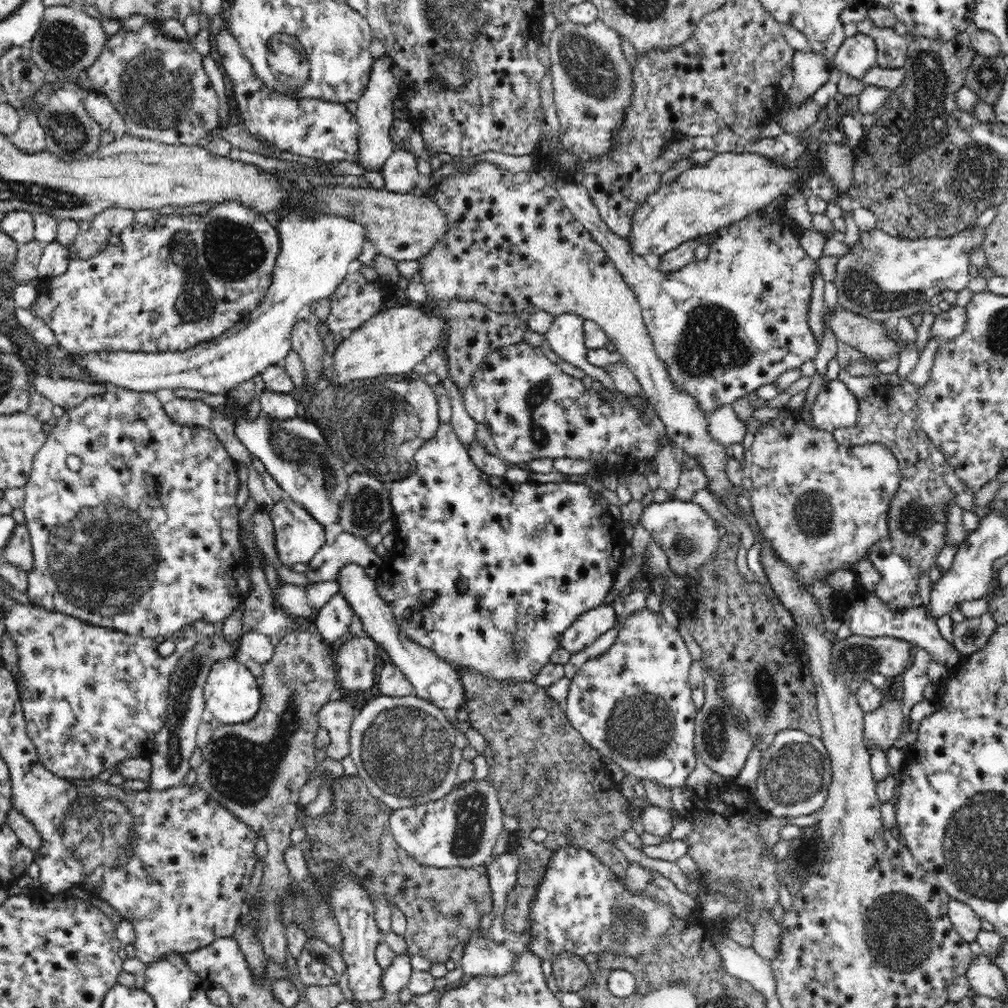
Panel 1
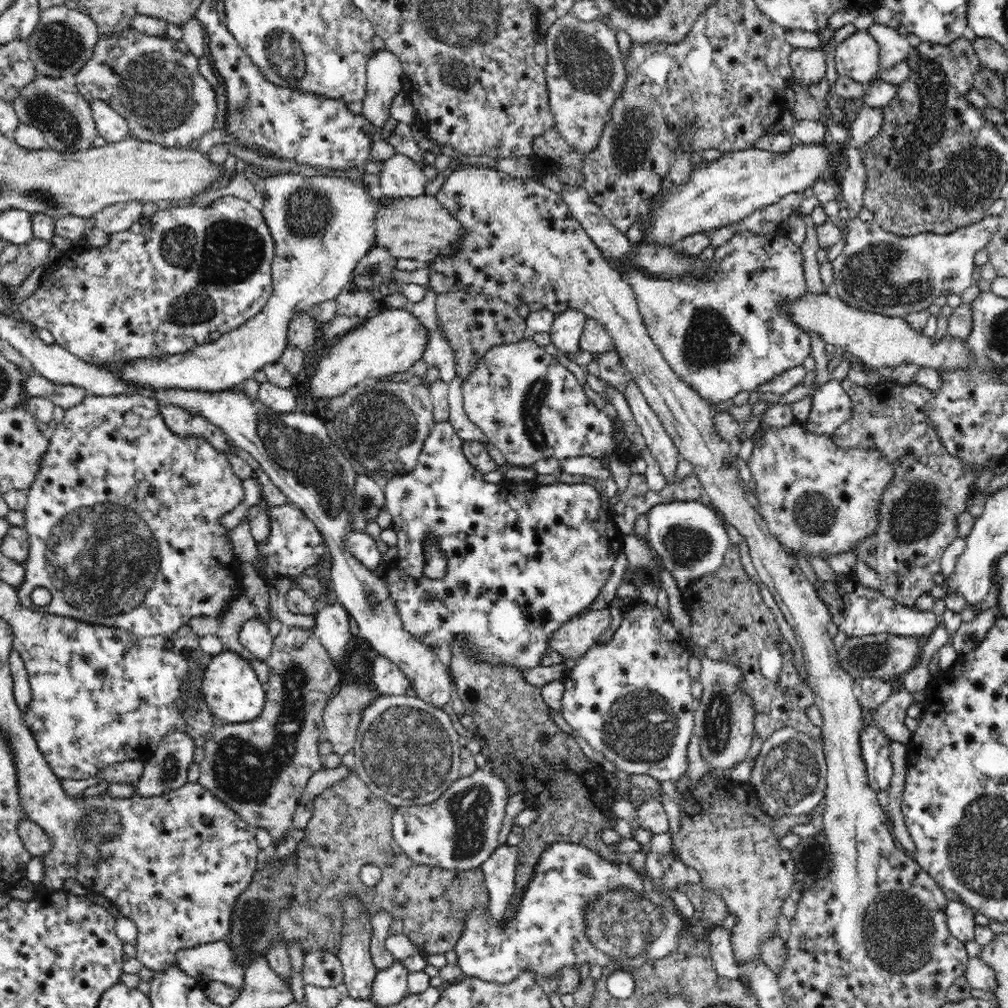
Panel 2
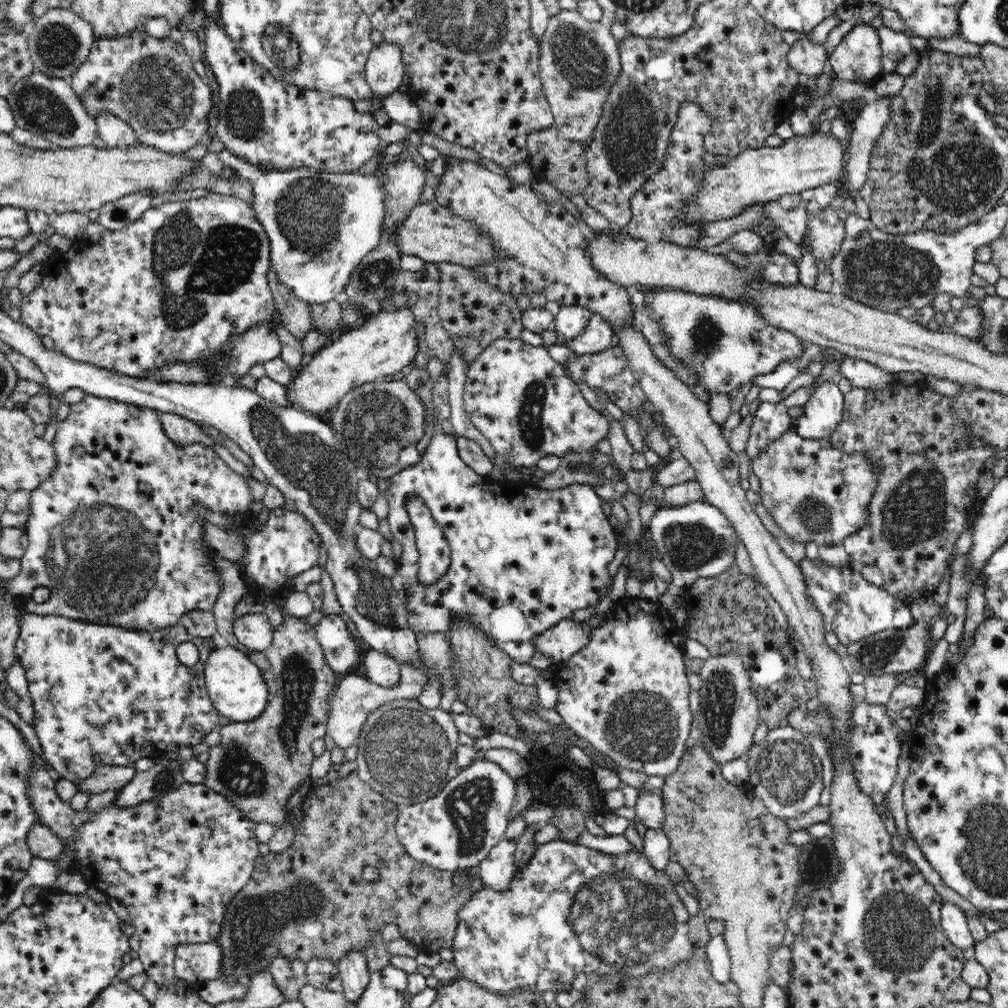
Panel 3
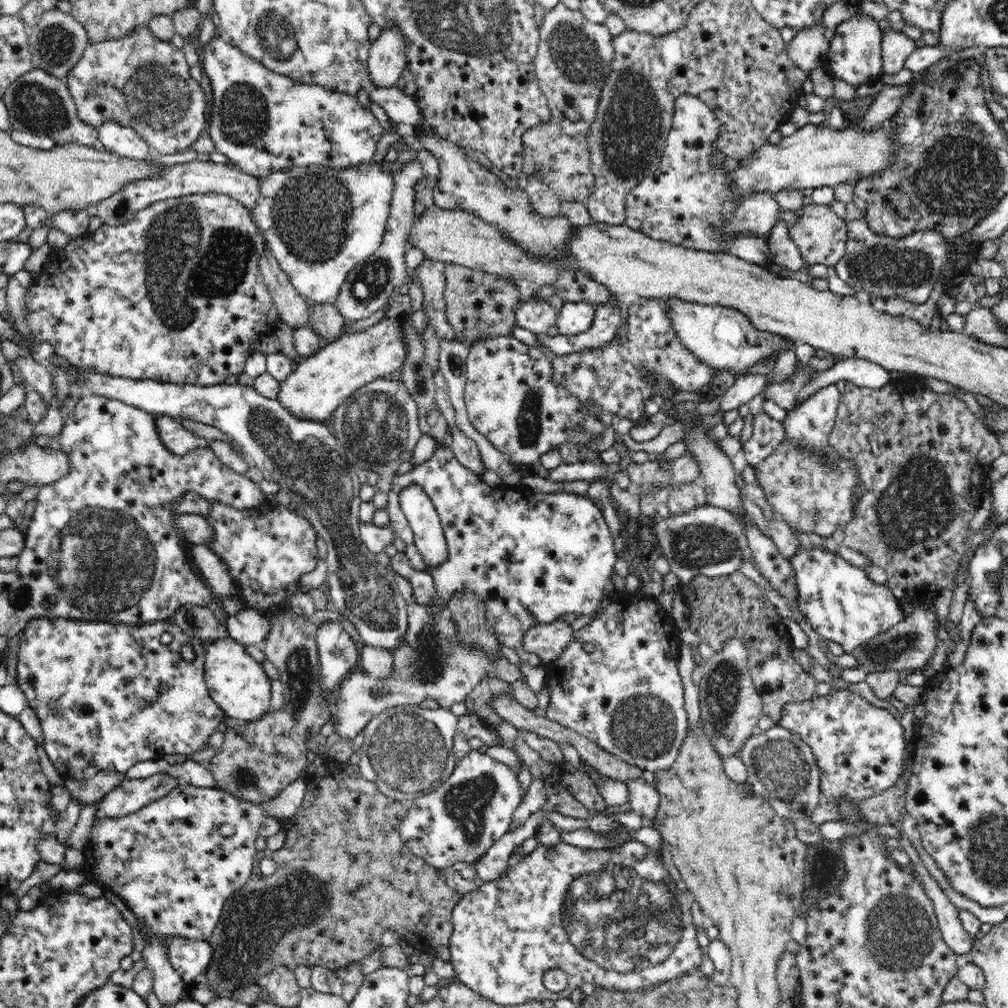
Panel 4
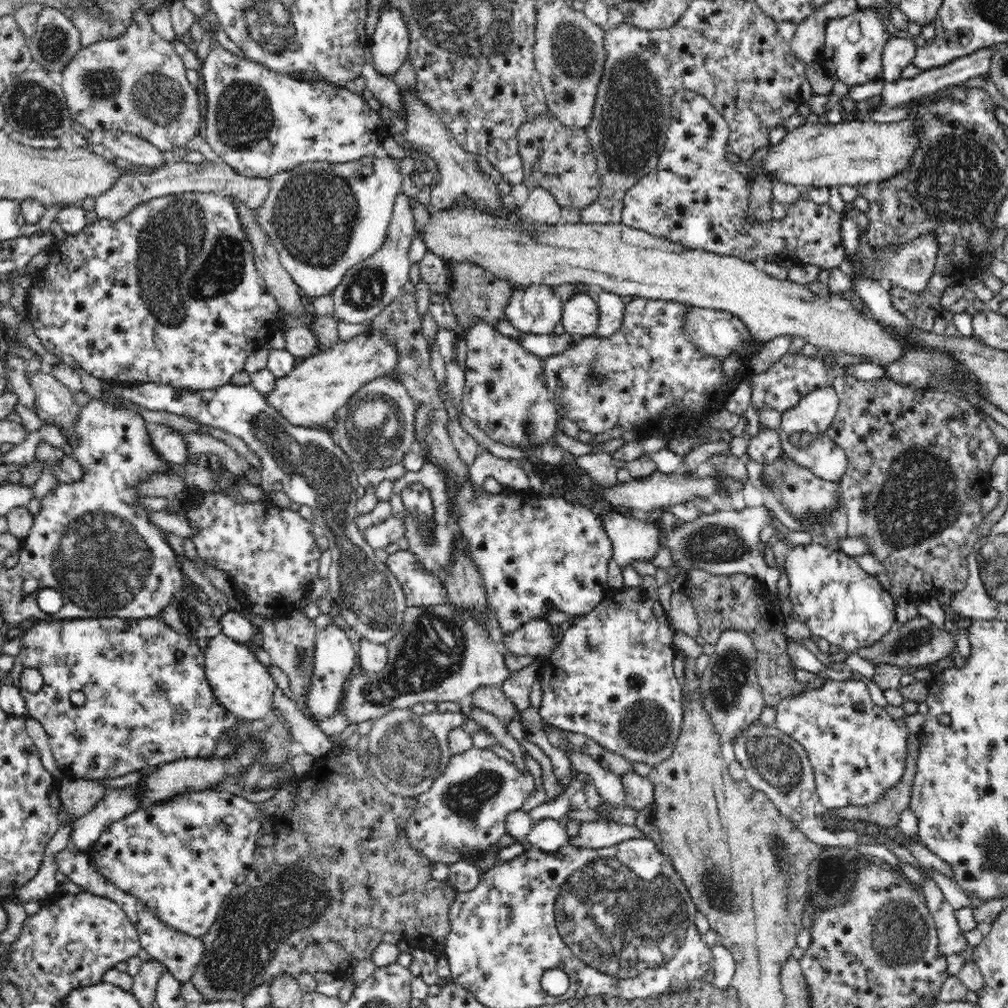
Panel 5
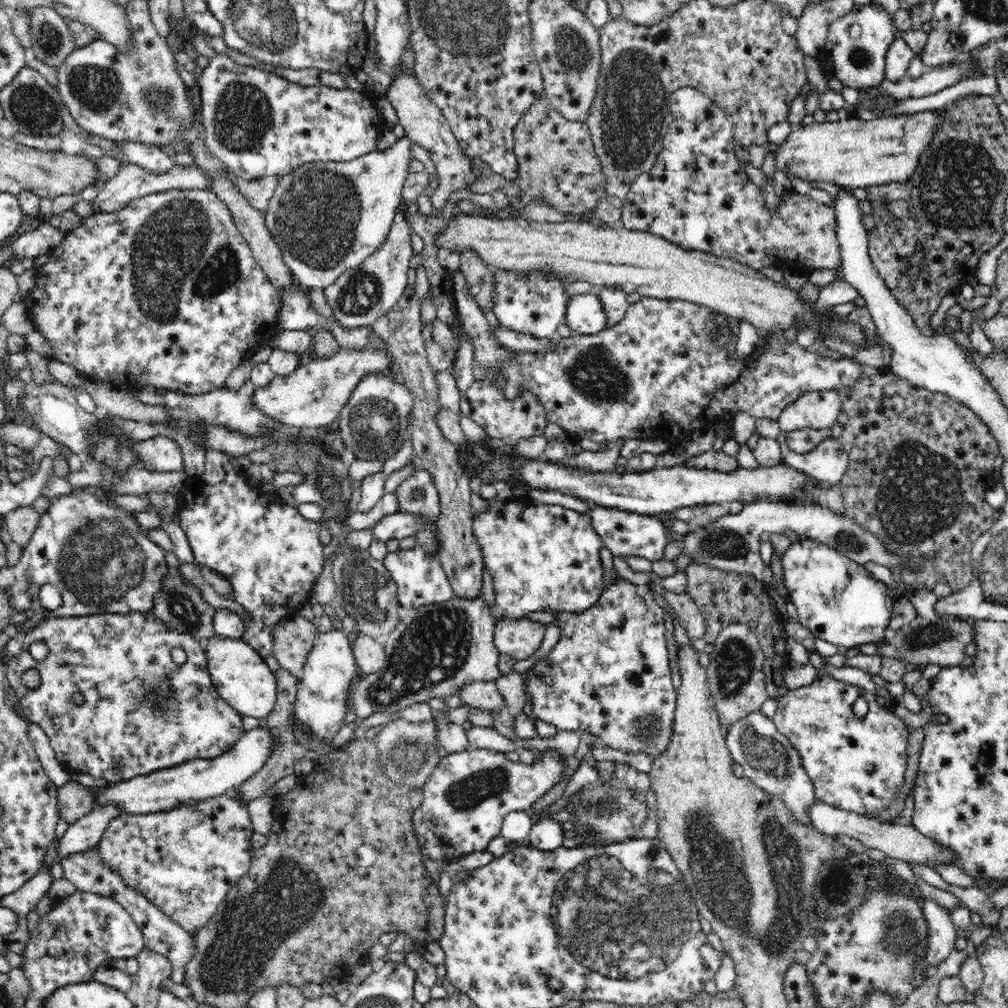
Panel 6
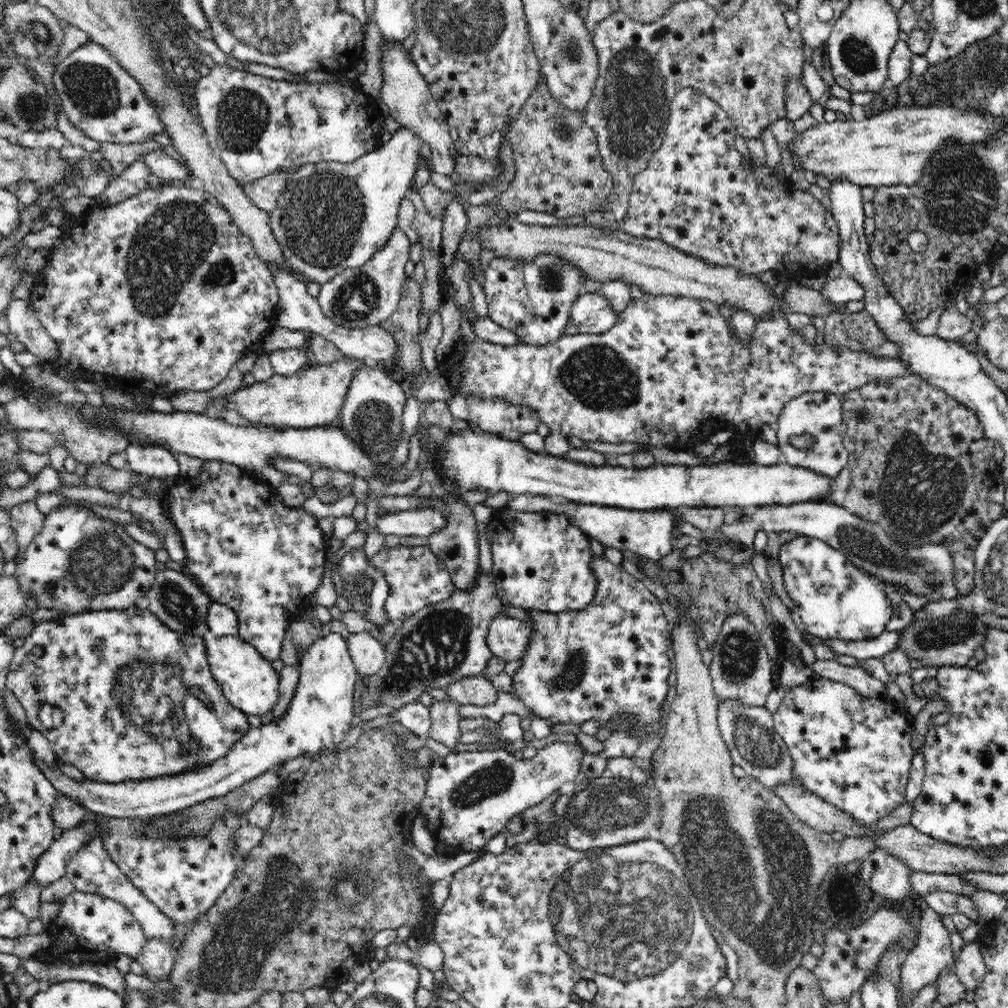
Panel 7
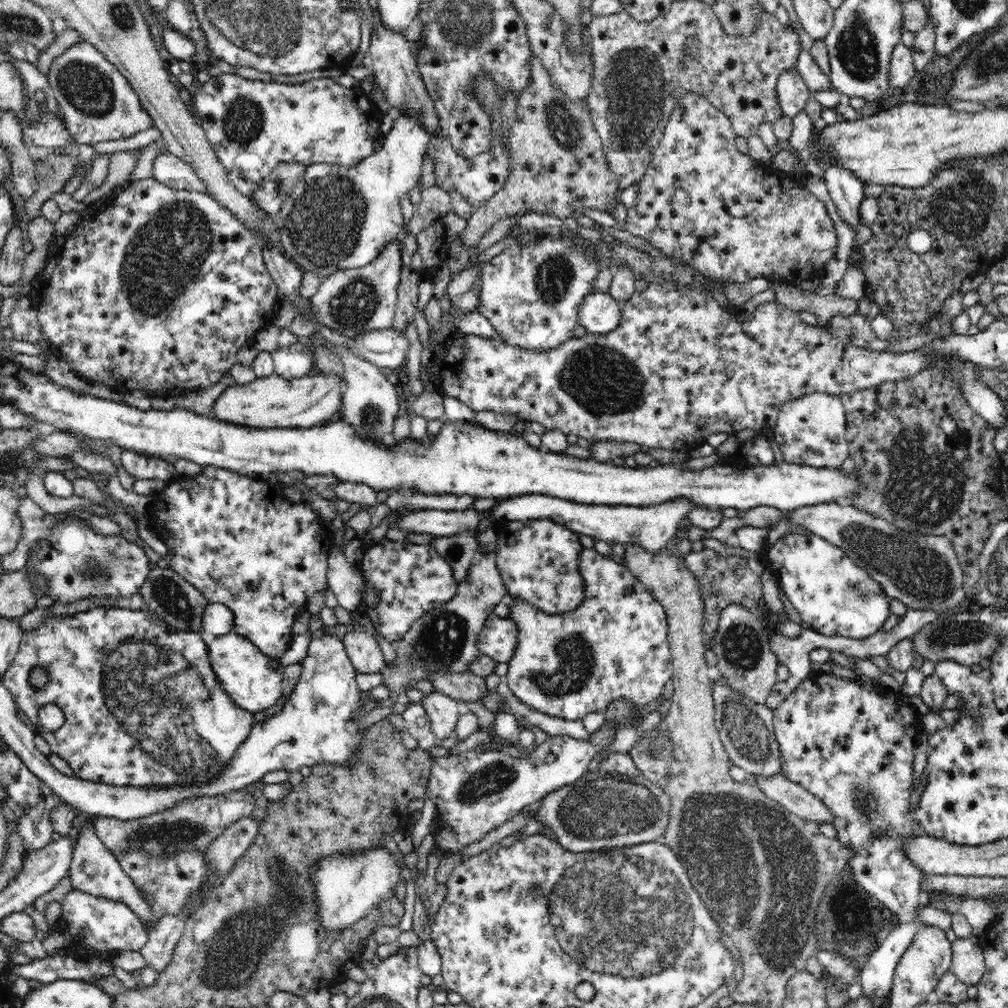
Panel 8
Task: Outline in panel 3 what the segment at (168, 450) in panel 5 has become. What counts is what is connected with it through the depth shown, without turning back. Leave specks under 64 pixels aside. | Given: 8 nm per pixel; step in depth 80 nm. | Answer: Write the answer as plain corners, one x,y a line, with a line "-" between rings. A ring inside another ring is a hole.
162,412
159,416
163,431
172,442
183,444
200,442
204,446
215,446
214,441
212,441
208,433
200,429
201,423
194,422
179,414
172,414
171,412

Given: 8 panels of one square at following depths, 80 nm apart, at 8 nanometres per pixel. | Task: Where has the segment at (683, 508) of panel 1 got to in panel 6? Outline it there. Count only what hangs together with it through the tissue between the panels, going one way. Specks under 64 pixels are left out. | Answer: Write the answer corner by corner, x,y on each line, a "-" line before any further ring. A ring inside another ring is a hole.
780,500
745,503
737,514
729,512
706,526
693,525
691,533
680,536
685,542
682,553
689,554
692,561
710,565
719,571
752,575
764,584
772,585
774,575
760,557
760,534
780,534
784,530
793,530
800,537
823,542
862,566
868,562
876,562
890,568
894,563
901,563
897,556
885,550
884,545
872,533
853,524
848,515
837,514
828,506
789,505

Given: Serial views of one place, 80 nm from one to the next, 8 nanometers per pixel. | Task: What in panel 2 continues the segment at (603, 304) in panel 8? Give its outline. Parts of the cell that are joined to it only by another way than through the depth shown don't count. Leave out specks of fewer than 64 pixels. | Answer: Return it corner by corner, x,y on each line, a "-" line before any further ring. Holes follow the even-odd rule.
576,309
556,313
552,328
549,330
551,344
565,354
580,351
580,335
584,330
586,319
584,313

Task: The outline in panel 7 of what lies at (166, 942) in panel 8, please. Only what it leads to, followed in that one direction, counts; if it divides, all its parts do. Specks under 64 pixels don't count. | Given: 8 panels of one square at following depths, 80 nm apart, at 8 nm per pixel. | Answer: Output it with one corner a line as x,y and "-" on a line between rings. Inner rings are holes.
147,940
135,960
140,963
144,976
149,980
162,980
168,978
174,968
175,953
166,941

